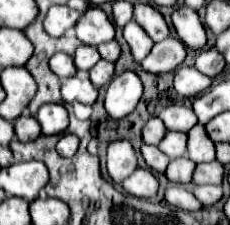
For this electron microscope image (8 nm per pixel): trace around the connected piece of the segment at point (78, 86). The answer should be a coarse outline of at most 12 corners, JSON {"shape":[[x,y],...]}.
{"shape":[[85,77],[65,79],[61,95],[65,103],[93,105],[97,89]]}

